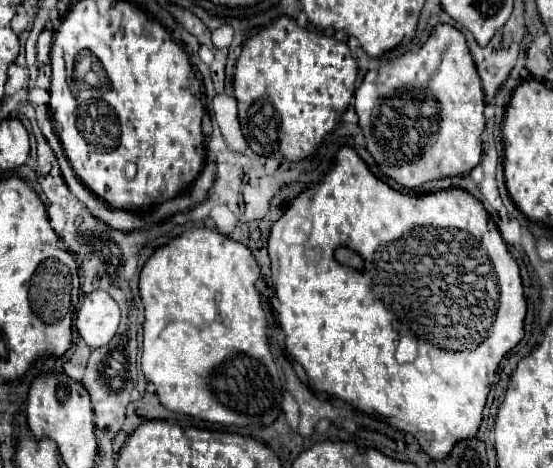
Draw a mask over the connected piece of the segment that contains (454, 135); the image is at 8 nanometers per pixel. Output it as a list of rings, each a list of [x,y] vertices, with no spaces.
[[[437,24],[423,46],[399,56],[395,62],[383,64],[381,70],[369,70],[361,88],[355,92],[355,112],[359,126],[367,138],[367,150],[381,164],[383,174],[397,184],[413,190],[425,182],[469,174],[481,160],[481,132],[485,128],[483,90],[473,58],[465,44],[465,36],[449,26]]]

